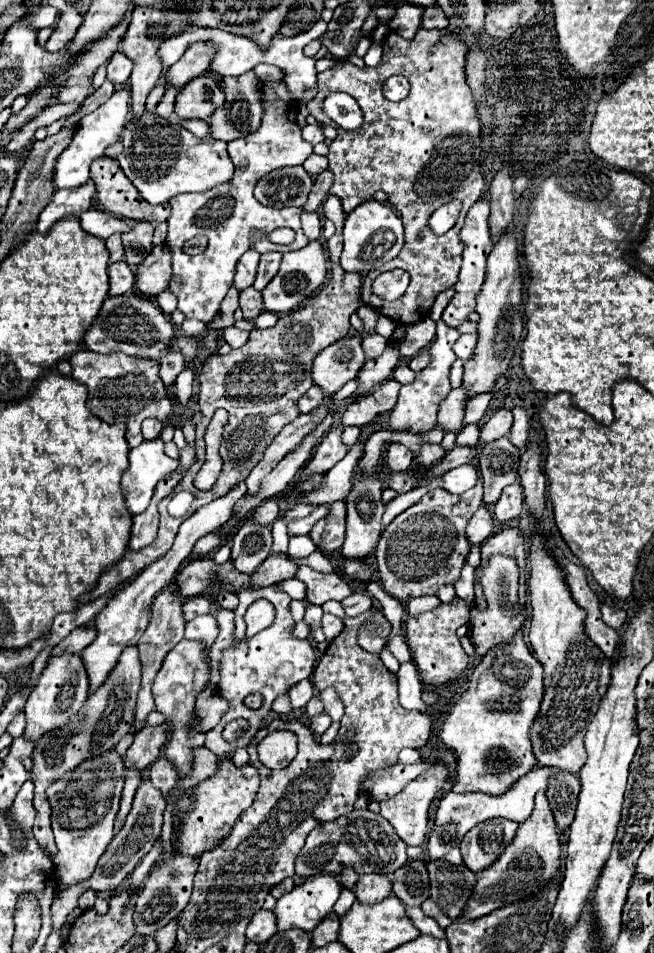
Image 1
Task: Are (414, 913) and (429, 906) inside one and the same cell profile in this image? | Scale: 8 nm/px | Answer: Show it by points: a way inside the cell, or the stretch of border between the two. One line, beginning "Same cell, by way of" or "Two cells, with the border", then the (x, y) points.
Two cells, with the border (421, 907), (421, 910), (427, 916), (431, 916), (442, 927), (446, 927)

